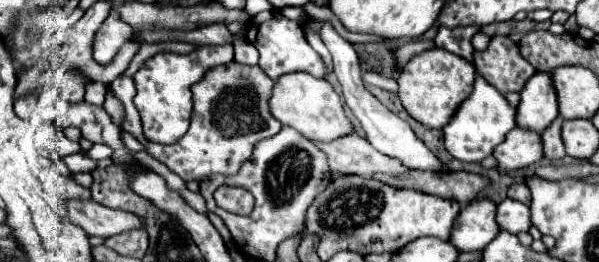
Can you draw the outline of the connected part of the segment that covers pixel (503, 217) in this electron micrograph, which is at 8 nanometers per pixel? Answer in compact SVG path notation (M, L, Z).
M504 199L500 205L498 205L498 225L510 233L522 233L522 231L528 231L532 227L532 221L530 221L530 207L524 205L524 203L518 203L514 199Z

